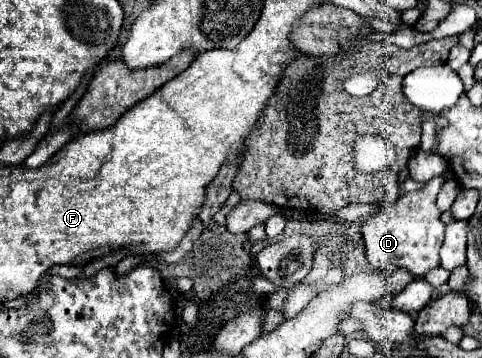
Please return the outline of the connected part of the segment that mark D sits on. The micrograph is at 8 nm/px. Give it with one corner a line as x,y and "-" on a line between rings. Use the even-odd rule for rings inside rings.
444,176
432,178
418,192
406,192
394,204
382,208
362,224
366,260
374,270
392,276
398,268
408,270
414,278
426,276
428,270
440,264
440,246
444,240
444,224
436,208
436,194
444,184

